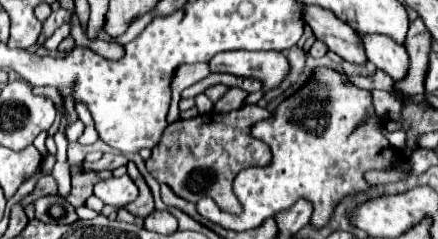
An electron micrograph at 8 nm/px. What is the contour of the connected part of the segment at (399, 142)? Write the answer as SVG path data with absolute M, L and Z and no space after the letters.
M382 127L382 132L386 135L386 138L389 140L390 144L396 147L396 149L405 148L407 134L403 129L395 132L388 132L384 127Z

